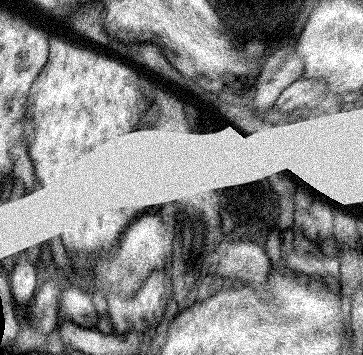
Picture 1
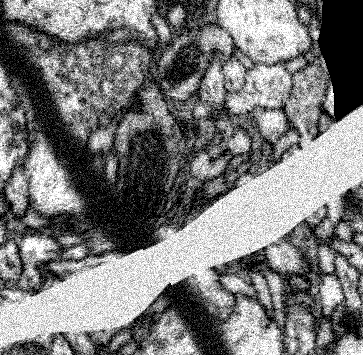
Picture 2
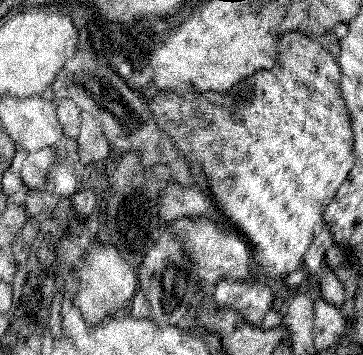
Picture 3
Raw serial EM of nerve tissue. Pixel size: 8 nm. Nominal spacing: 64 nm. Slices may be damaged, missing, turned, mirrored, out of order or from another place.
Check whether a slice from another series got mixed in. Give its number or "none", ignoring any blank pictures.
none

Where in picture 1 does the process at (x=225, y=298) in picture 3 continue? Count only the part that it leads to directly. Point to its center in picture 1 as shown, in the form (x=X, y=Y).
(x=150, y=305)

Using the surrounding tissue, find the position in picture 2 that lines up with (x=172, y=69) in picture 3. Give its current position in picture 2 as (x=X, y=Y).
(x=129, y=9)

